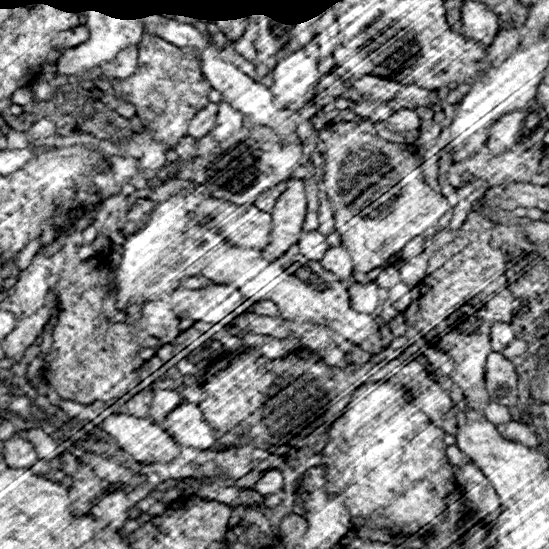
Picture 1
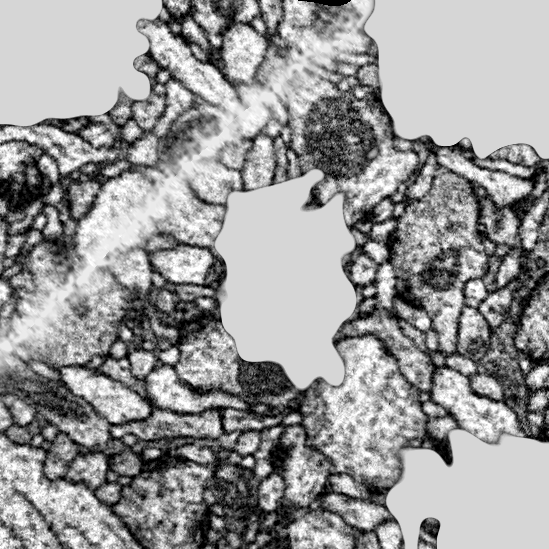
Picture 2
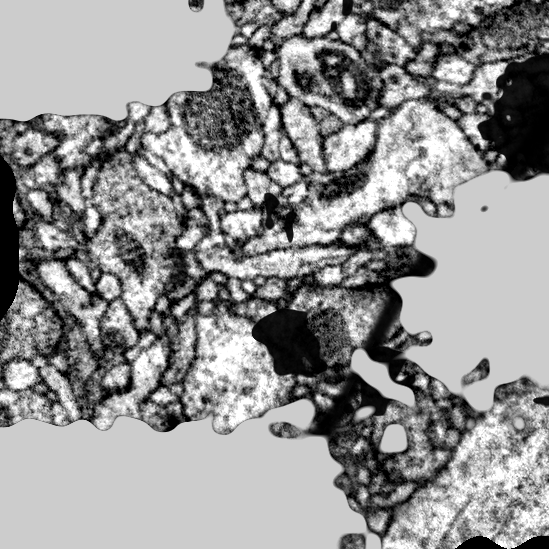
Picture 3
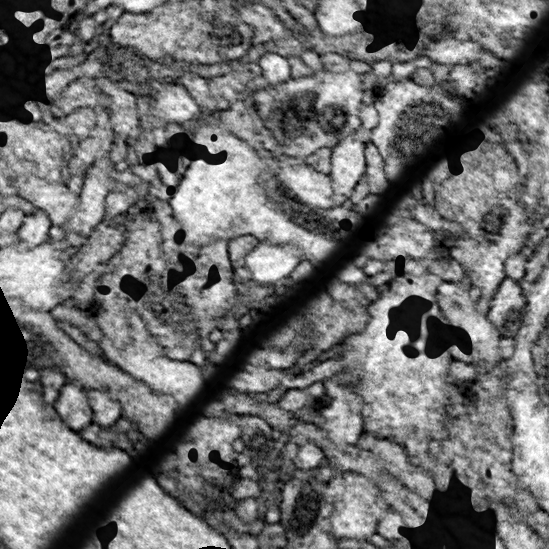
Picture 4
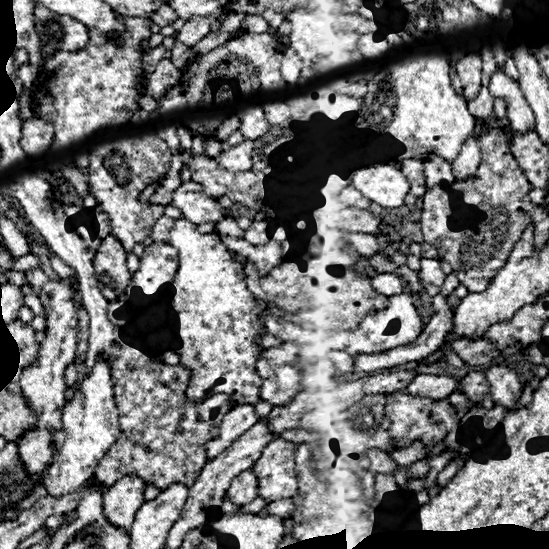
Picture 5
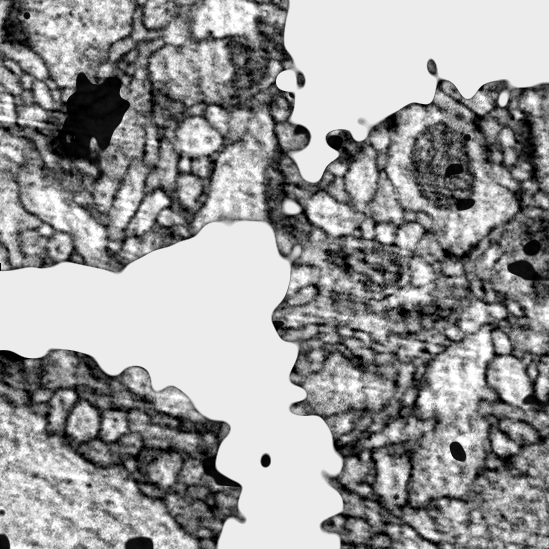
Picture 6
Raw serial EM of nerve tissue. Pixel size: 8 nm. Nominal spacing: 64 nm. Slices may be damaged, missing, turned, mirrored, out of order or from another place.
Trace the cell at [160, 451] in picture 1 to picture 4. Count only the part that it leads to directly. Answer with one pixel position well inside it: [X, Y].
[144, 361]

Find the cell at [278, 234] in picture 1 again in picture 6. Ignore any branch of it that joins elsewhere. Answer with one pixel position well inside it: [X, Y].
[362, 180]

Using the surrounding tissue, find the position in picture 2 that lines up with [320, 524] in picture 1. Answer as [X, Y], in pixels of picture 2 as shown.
[298, 483]

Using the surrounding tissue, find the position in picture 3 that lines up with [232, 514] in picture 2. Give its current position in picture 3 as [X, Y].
[343, 449]

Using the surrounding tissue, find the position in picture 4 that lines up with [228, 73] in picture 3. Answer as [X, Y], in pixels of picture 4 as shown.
[411, 109]

